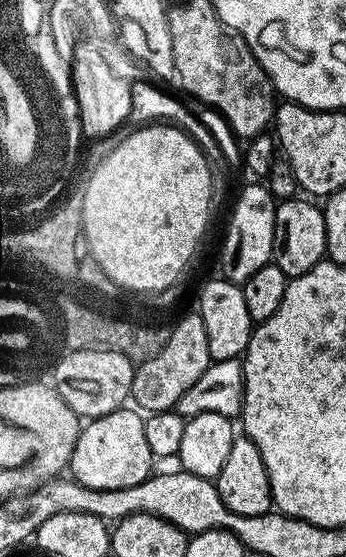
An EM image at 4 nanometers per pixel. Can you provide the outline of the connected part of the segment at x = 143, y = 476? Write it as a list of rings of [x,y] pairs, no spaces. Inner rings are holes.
[[[127,410],[92,419],[80,430],[69,464],[76,483],[98,491],[120,491],[145,481],[152,474],[153,456],[145,441],[144,416],[138,410]]]

